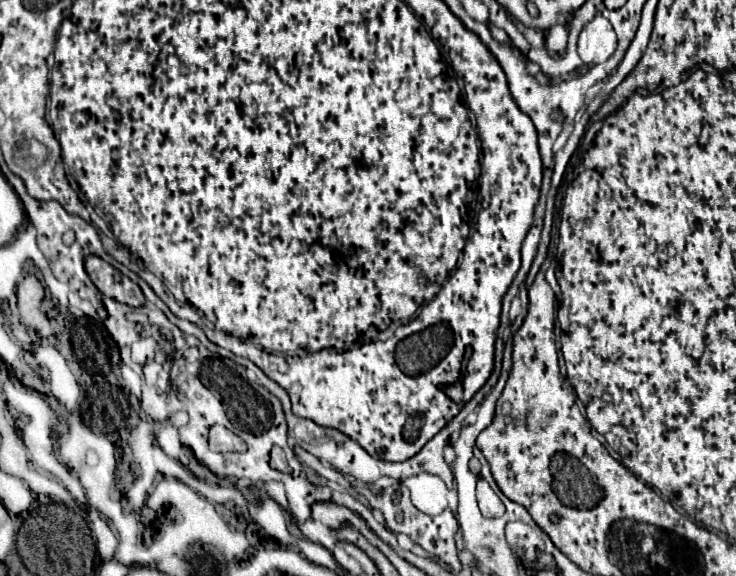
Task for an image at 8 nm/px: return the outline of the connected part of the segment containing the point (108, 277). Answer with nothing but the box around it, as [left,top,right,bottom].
[86,256,146,306]

